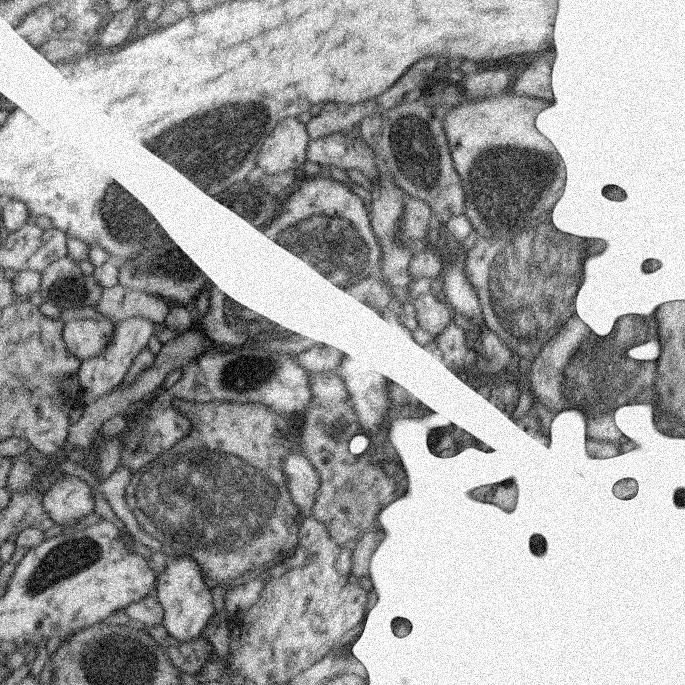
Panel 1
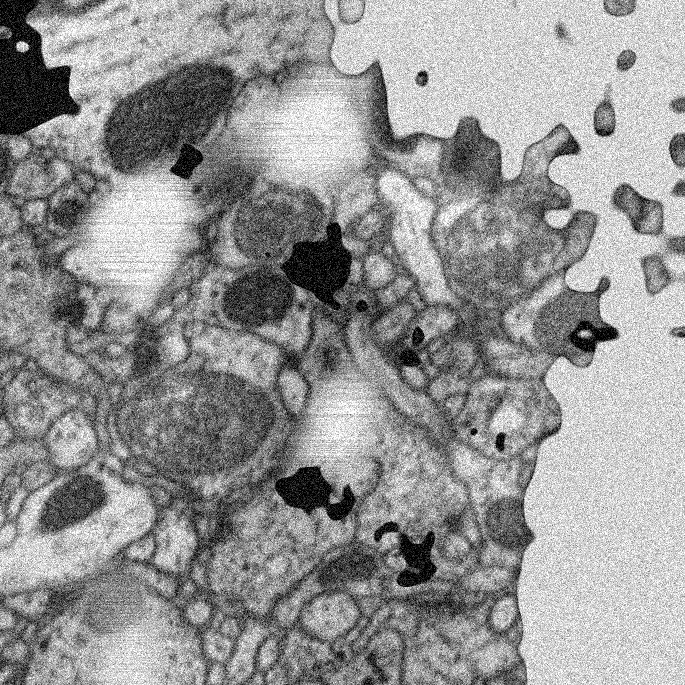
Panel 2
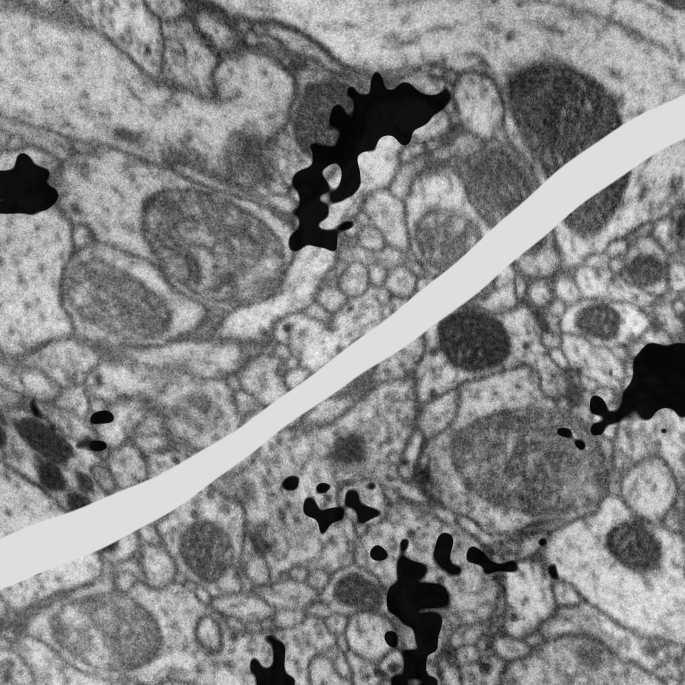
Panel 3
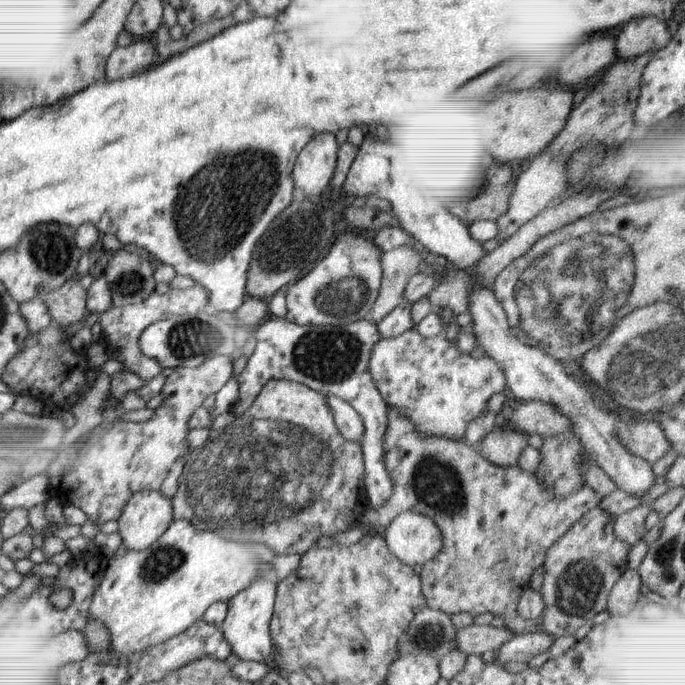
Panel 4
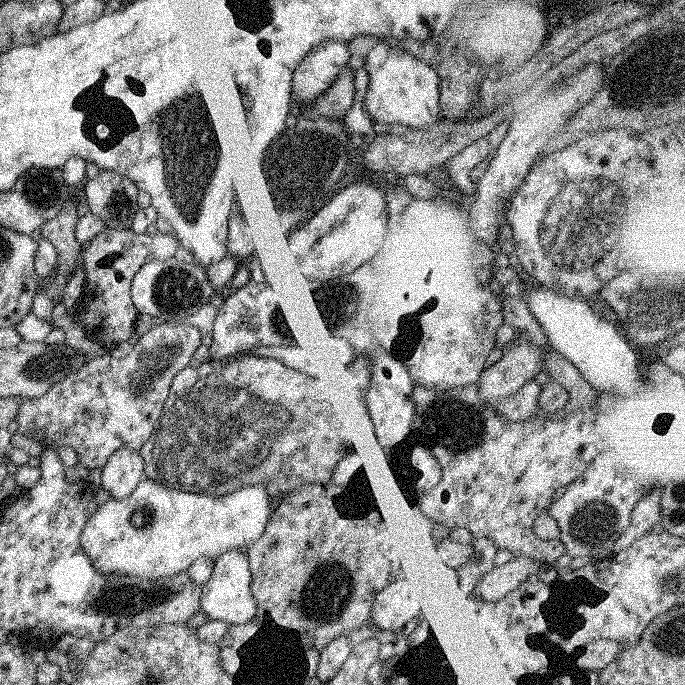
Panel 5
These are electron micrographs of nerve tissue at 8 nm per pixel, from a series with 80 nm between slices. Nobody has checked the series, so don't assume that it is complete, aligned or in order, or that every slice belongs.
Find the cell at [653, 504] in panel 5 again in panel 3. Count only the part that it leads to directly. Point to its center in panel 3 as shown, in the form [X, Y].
[158, 568]

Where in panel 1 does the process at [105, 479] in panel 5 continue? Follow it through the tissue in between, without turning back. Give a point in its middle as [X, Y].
[69, 501]

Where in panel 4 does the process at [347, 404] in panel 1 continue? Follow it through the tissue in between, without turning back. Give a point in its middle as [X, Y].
[495, 526]

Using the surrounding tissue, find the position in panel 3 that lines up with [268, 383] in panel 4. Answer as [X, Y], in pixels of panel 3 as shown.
[531, 373]

